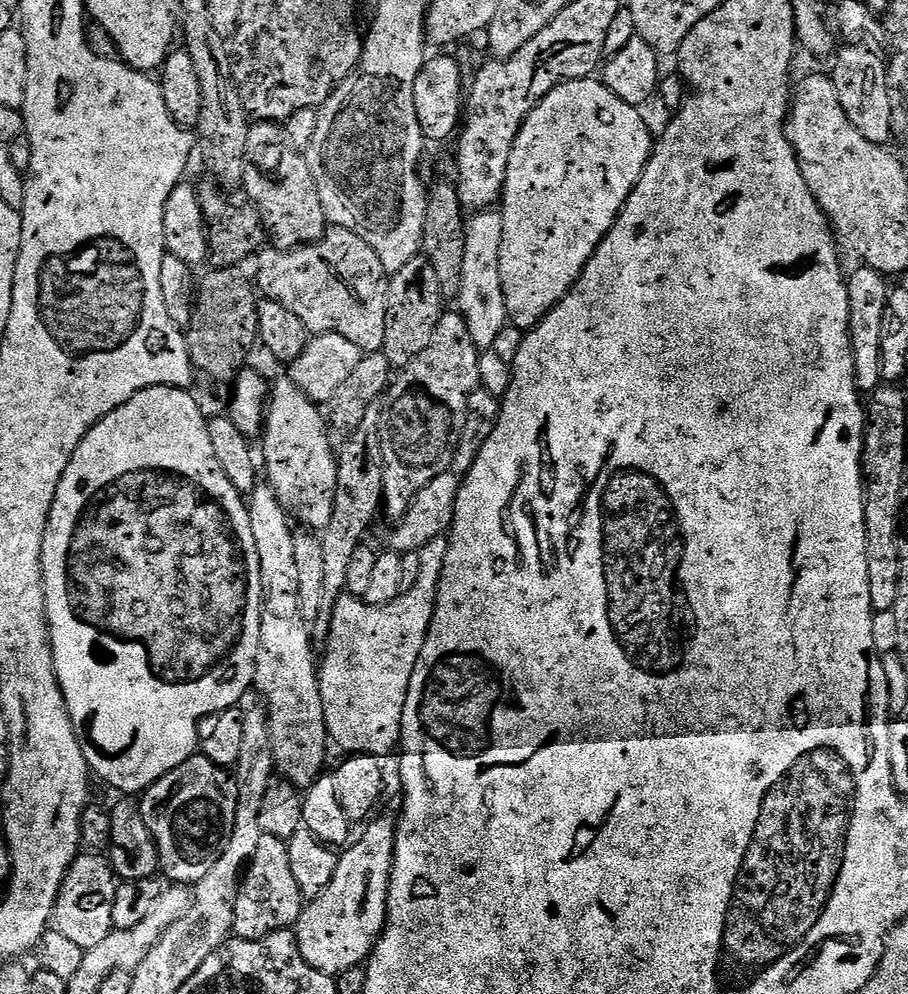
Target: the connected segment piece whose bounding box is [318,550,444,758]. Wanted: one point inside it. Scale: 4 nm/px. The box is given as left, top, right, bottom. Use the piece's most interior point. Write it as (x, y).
(372, 650)

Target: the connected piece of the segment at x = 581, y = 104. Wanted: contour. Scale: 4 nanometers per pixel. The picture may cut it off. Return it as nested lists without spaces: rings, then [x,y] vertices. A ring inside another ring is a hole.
[[[599,79],[568,80],[543,96],[520,127],[506,170],[502,197],[504,229],[498,262],[511,327],[535,328],[554,305],[566,298],[620,217],[654,147],[654,132],[652,136],[640,112],[637,105],[622,102]]]

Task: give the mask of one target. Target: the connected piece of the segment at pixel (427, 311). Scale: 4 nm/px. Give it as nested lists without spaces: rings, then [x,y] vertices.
[[[424,255],[416,256],[391,275],[388,284],[386,327],[383,330],[381,351],[389,364],[402,369],[425,350],[444,313],[444,302],[439,292],[439,282],[433,274],[433,268]]]

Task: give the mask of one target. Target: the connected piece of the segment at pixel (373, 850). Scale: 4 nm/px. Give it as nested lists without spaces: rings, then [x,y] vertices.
[[[377,816],[367,821],[364,829],[368,829],[361,834],[356,845],[353,843],[343,849],[344,857],[341,855],[337,859],[330,886],[326,886],[321,896],[305,907],[294,925],[296,944],[300,948],[302,958],[306,958],[311,968],[333,978],[338,977],[341,972],[361,967],[372,955],[372,948],[380,939],[380,933],[384,931],[384,919],[388,913],[388,883],[396,845],[396,820],[388,816],[380,816],[377,820],[376,818]]]

